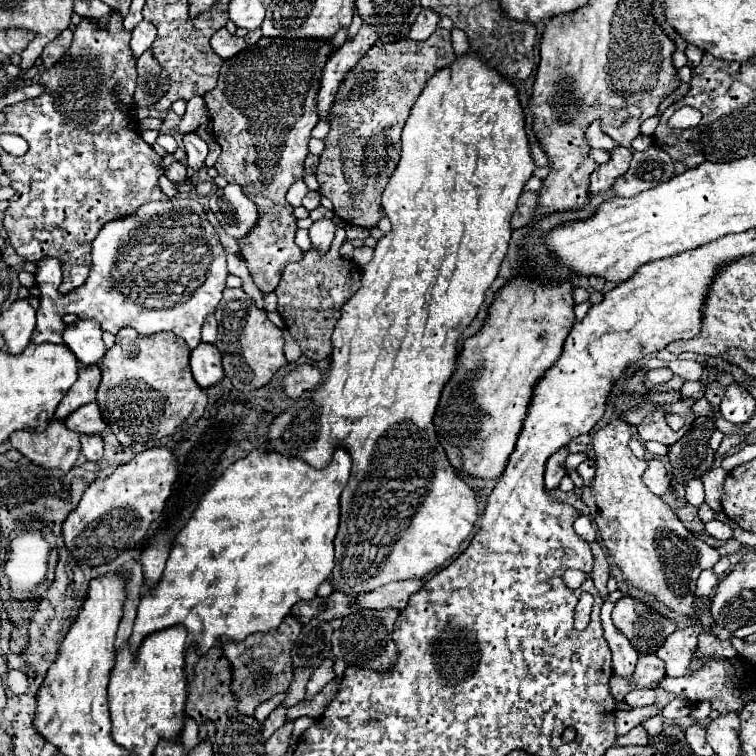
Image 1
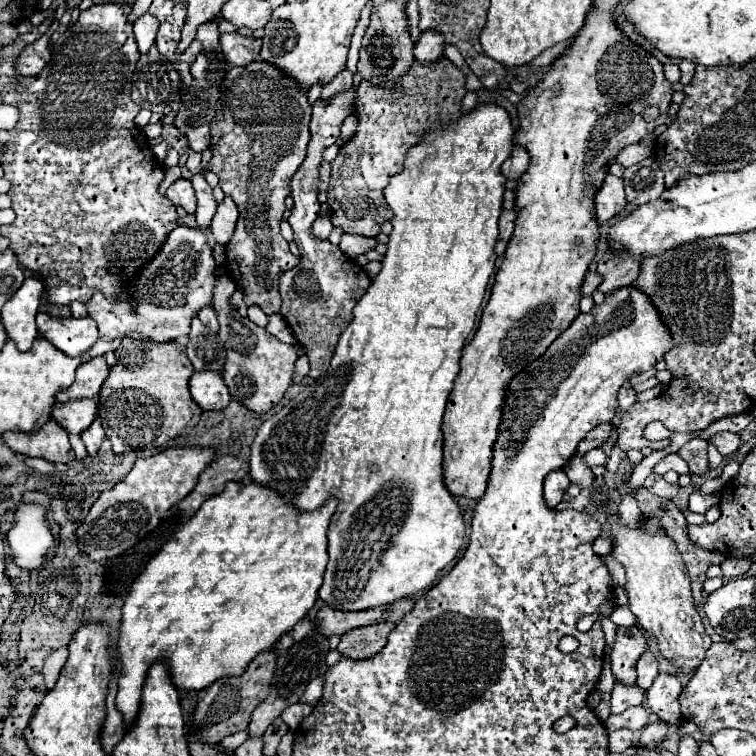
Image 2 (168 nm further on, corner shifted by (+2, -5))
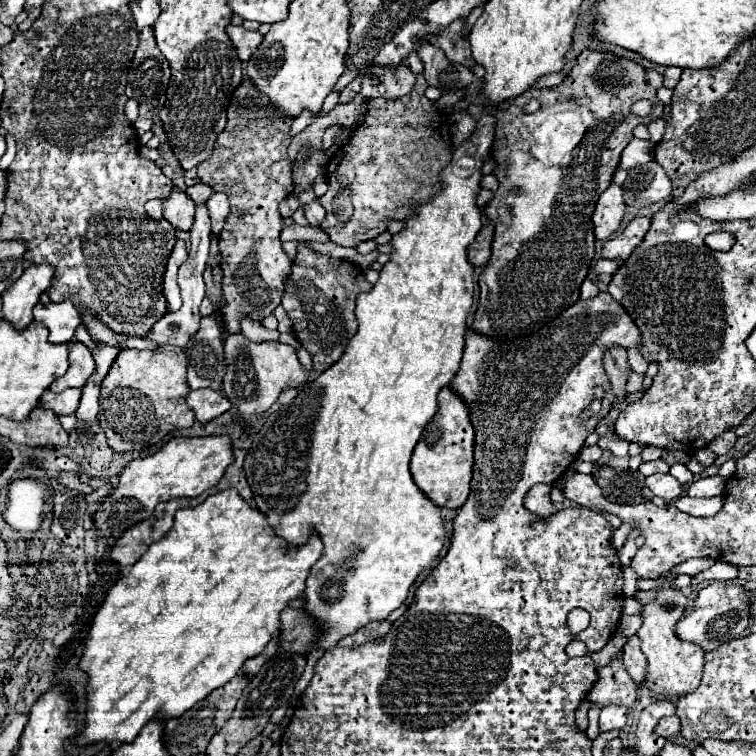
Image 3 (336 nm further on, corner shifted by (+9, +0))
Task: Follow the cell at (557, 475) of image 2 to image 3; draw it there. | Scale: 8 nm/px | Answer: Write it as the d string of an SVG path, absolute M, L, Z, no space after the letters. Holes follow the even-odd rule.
M536 484L528 490L528 494L524 496L524 508L530 510L532 514L536 514L540 520L550 518L556 508L550 502L550 490L552 486L544 486L544 484Z

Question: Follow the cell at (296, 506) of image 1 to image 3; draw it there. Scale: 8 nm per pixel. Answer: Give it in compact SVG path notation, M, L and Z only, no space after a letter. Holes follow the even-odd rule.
M222 490L218 494L208 496L202 504L198 504L194 508L178 510L174 516L174 526L166 532L166 536L162 540L150 544L150 548L130 568L130 572L126 576L122 576L108 590L100 610L96 612L96 616L92 620L92 628L90 628L90 632L82 644L84 650L82 650L82 656L78 662L78 668L88 674L88 684L86 684L86 726L84 726L82 734L78 736L76 744L78 746L90 746L96 742L112 744L112 740L120 742L120 744L132 742L138 736L140 728L144 724L148 724L150 720L154 720L154 718L160 718L160 720L180 718L186 710L190 710L200 700L204 700L214 688L220 688L226 682L230 682L240 672L244 662L248 658L258 656L266 648L266 644L276 636L280 612L286 608L286 604L292 598L302 596L310 568L316 564L320 554L322 554L322 542L316 534L312 534L304 546L288 548L288 544L280 536L276 536L276 532L268 526L264 514L260 510L252 508L250 504L246 504L236 490Z

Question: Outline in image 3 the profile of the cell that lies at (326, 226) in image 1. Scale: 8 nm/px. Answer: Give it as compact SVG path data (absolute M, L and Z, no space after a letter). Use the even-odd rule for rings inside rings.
M314 200L314 202L310 202L310 204L304 206L304 214L306 214L306 218L308 218L308 222L310 222L312 226L320 226L320 222L322 222L324 216L326 216L326 210L320 206L318 200Z

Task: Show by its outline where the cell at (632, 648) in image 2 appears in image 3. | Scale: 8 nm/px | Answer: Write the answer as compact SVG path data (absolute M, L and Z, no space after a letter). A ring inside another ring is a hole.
M622 654L616 656L608 666L600 668L598 674L600 674L600 680L596 682L594 690L588 694L588 702L600 708L610 704L620 704L630 708L636 702L638 684L624 670Z

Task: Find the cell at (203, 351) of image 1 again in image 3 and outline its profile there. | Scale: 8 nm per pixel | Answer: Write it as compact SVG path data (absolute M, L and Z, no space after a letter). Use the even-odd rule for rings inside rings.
M192 390L188 394L188 406L194 410L196 420L202 424L218 418L232 408L232 404L222 396L222 392L214 390Z

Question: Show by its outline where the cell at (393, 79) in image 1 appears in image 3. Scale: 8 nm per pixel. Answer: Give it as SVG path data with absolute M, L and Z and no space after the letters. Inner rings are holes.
M418 74L408 98L396 102L370 100L364 122L332 156L326 168L330 190L320 198L328 212L320 228L332 242L356 248L360 242L374 240L386 232L390 220L408 220L416 214L416 204L430 202L440 192L440 172L452 162L450 134L444 116L424 96L426 88L426 80Z

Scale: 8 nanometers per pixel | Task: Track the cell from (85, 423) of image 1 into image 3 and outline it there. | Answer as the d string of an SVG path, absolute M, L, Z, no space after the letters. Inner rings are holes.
M68 388L68 390L60 392L60 394L54 394L54 392L46 390L40 396L40 406L48 408L48 410L54 410L58 416L62 416L62 414L74 414L78 410L80 394L82 394L80 388Z

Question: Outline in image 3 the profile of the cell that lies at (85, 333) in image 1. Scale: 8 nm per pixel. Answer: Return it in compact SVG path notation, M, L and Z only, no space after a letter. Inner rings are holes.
M64 300L60 304L38 302L34 306L34 320L46 324L46 328L50 330L50 340L54 344L68 342L74 336L78 324L82 322L78 310L70 300Z

